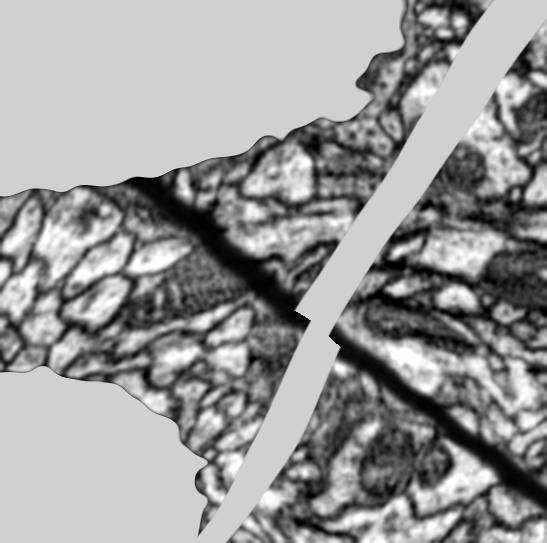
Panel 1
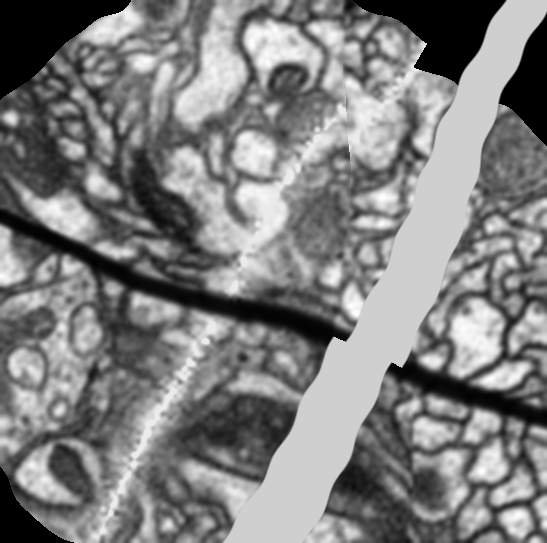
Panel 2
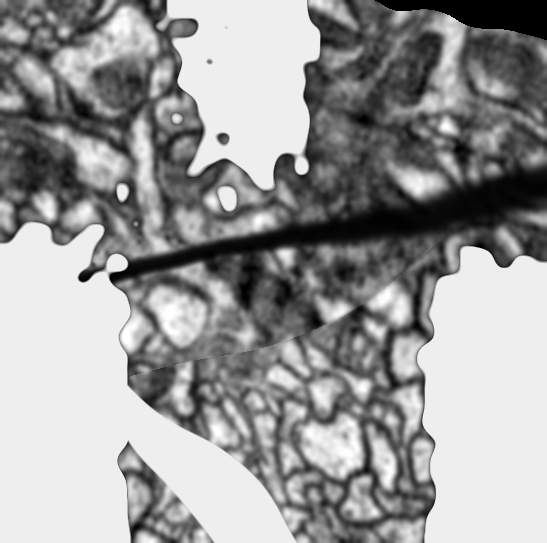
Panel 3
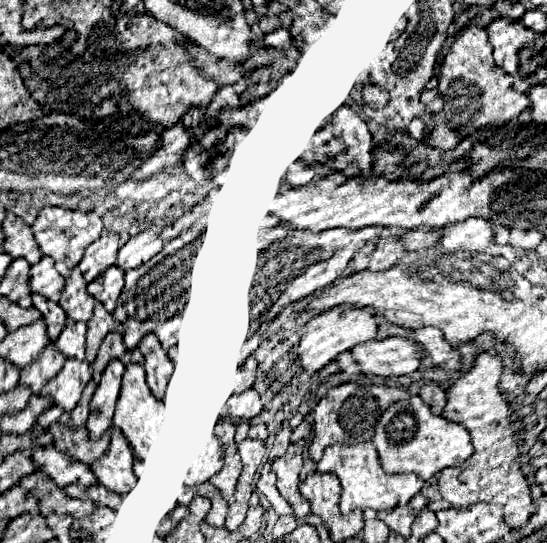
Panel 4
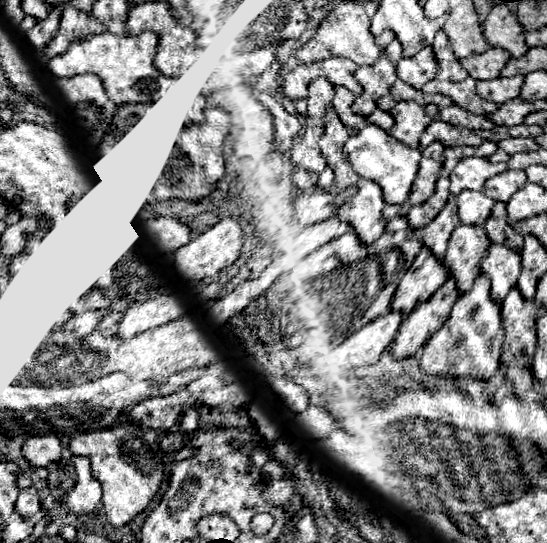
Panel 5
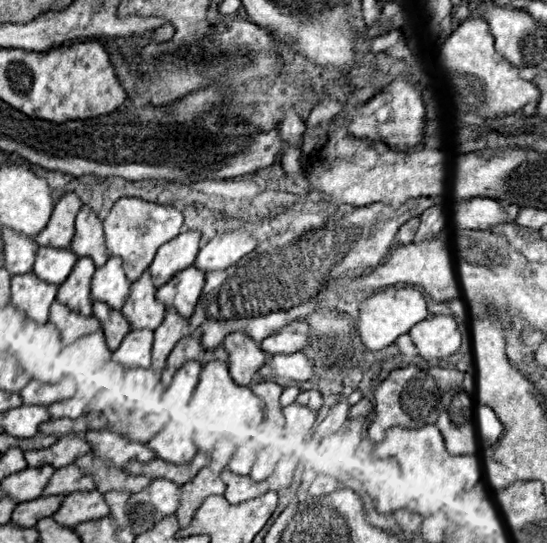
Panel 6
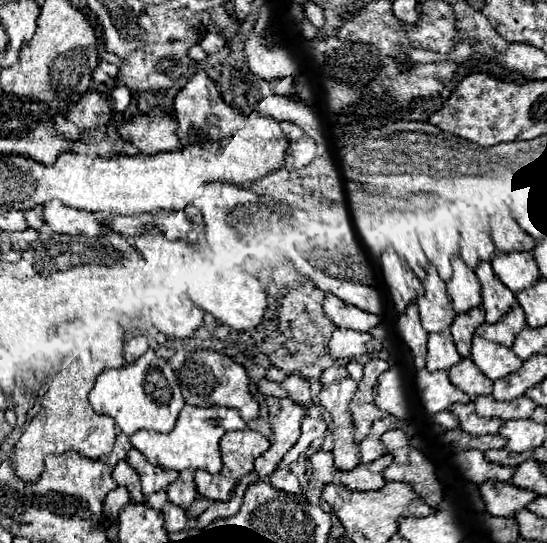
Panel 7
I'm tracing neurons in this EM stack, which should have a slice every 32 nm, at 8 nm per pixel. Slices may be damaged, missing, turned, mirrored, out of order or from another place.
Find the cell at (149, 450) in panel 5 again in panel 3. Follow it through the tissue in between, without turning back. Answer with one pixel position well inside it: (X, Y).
(104, 71)

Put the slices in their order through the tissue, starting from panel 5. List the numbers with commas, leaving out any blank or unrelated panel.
5, 7, 4, 6, 1, 2, 3

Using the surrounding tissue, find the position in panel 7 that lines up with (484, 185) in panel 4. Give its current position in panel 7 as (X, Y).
(38, 169)

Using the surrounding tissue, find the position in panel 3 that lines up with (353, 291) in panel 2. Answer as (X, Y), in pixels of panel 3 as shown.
(273, 378)

